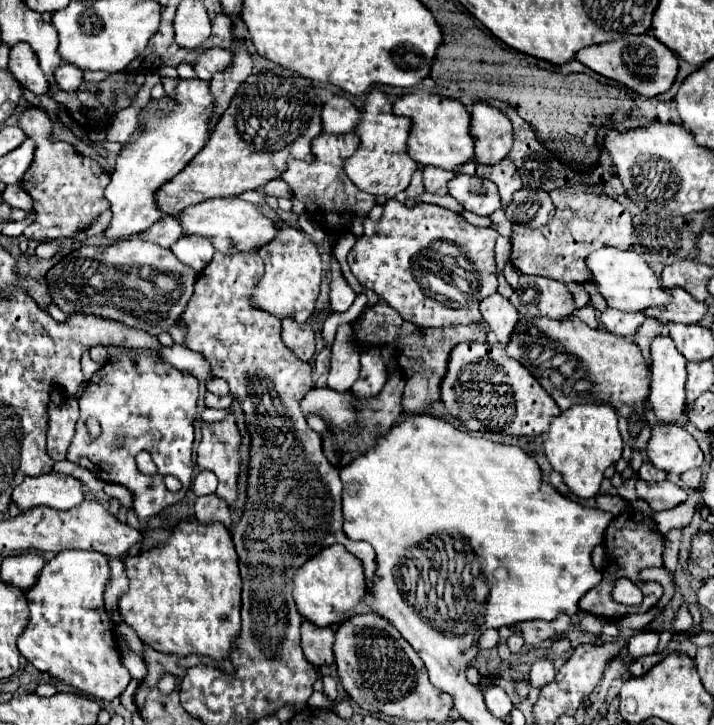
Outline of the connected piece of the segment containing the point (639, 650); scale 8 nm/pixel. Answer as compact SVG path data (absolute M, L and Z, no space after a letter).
M640 632L628 642L628 650L632 658L640 658L652 654L658 646L658 632Z

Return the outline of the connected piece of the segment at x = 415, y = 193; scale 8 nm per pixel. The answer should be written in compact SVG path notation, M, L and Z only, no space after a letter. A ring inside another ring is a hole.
M418 168L416 172L414 172L414 176L412 176L412 182L410 182L410 186L406 188L406 196L408 198L418 198L418 196L422 196L426 190L424 190L424 186L422 186L422 170Z

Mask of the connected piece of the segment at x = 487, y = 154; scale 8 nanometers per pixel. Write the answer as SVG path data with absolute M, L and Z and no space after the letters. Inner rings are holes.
M474 104L470 106L470 118L472 118L472 138L476 142L474 146L474 158L480 164L496 164L512 148L512 122L496 108L488 104Z

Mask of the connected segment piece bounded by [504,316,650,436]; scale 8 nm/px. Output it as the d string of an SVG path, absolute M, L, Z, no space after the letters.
M576 316L564 320L524 318L516 324L510 344L506 344L504 350L530 370L560 410L568 410L578 402L606 402L626 420L630 420L632 414L640 416L638 424L628 426L630 436L638 436L646 426L650 370L640 348L628 338L592 330Z

